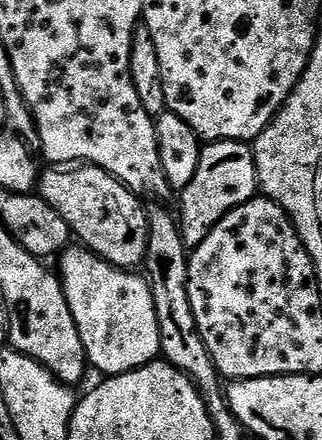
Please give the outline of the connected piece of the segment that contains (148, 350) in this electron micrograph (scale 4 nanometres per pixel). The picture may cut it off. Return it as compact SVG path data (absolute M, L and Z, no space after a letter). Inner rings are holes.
M83 244L69 245L68 249L59 255L59 262L58 277L64 288L66 304L74 316L78 336L84 345L84 357L87 358L88 365L93 371L101 370L101 375L104 376L125 374L155 362L161 357L158 312L154 312L154 296L152 289L148 287L147 277L110 264L106 259L93 254Z

